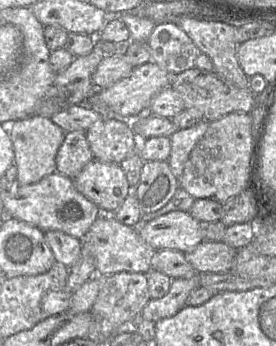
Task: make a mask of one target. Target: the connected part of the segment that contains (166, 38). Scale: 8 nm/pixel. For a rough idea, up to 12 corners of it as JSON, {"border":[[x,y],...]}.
{"border":[[175,22],[156,24],[150,63],[171,75],[195,67],[200,50]]}

